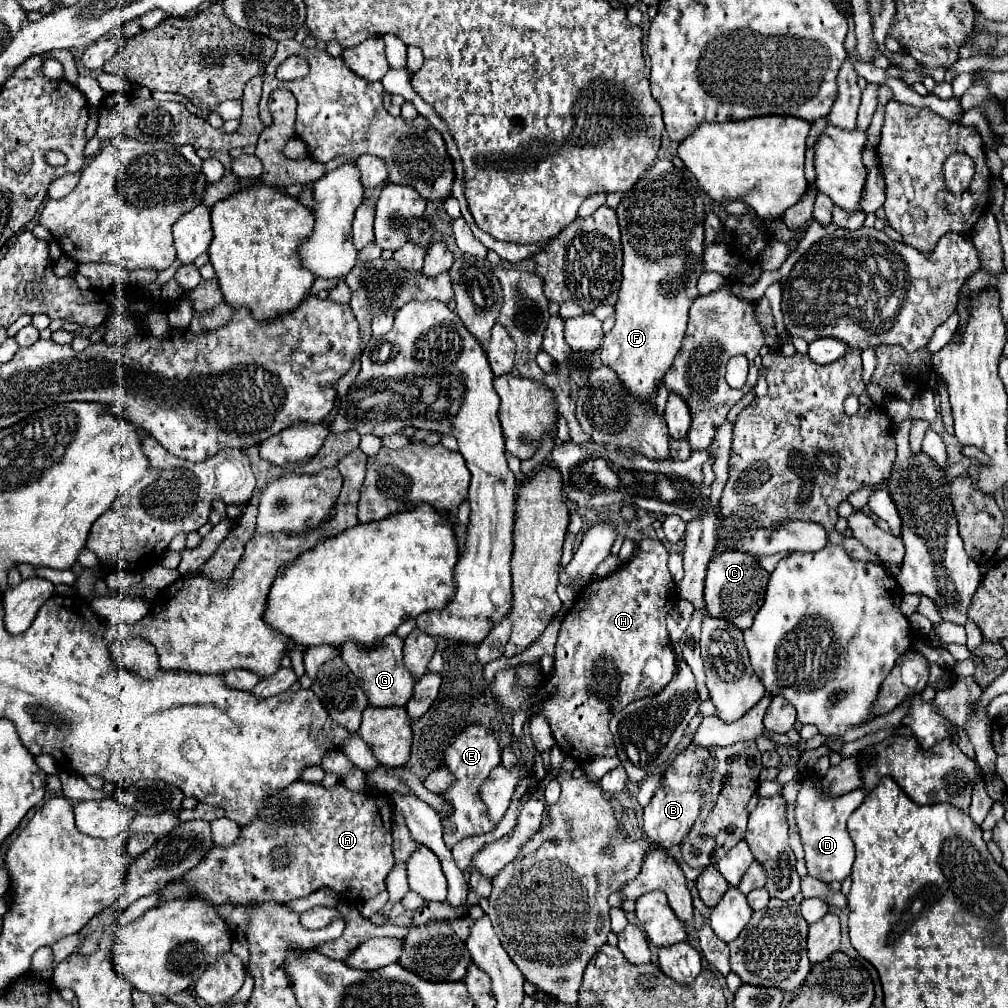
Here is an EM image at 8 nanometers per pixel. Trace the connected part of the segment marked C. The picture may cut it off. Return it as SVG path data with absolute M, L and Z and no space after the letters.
M724 551L708 565L706 589L704 589L708 615L716 619L724 619L734 627L738 627L740 631L746 631L764 603L768 577L770 575L758 565L758 561L752 555L746 555L742 551Z

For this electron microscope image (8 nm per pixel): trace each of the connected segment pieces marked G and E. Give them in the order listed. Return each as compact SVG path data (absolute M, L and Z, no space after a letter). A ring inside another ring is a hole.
M392 635L388 637L388 643L382 641L376 649L362 649L352 643L344 643L340 647L342 661L352 669L356 677L360 677L362 689L372 707L404 707L412 697L414 681L402 663L402 645L404 641Z
M468 727L464 729L456 741L450 745L446 757L446 767L450 769L450 773L454 773L456 783L452 785L452 791L444 793L444 797L448 799L448 803L452 803L454 811L450 817L442 819L442 827L444 827L444 841L448 847L454 847L460 839L476 835L476 833L486 833L490 829L494 829L494 825L488 821L486 813L484 813L484 803L476 797L478 787L482 785L482 781L490 775L490 771L500 765L500 747L496 743L496 739L484 729L484 727Z

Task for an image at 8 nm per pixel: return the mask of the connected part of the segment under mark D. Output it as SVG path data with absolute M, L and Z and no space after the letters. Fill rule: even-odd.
M804 775L794 813L796 813L796 823L800 827L800 837L802 837L802 847L806 853L806 867L810 877L820 879L824 883L830 883L830 881L842 883L850 875L850 869L854 863L854 843L848 835L846 821L858 809L864 797L866 797L864 789L856 789L840 797L830 797L822 791L820 777Z

